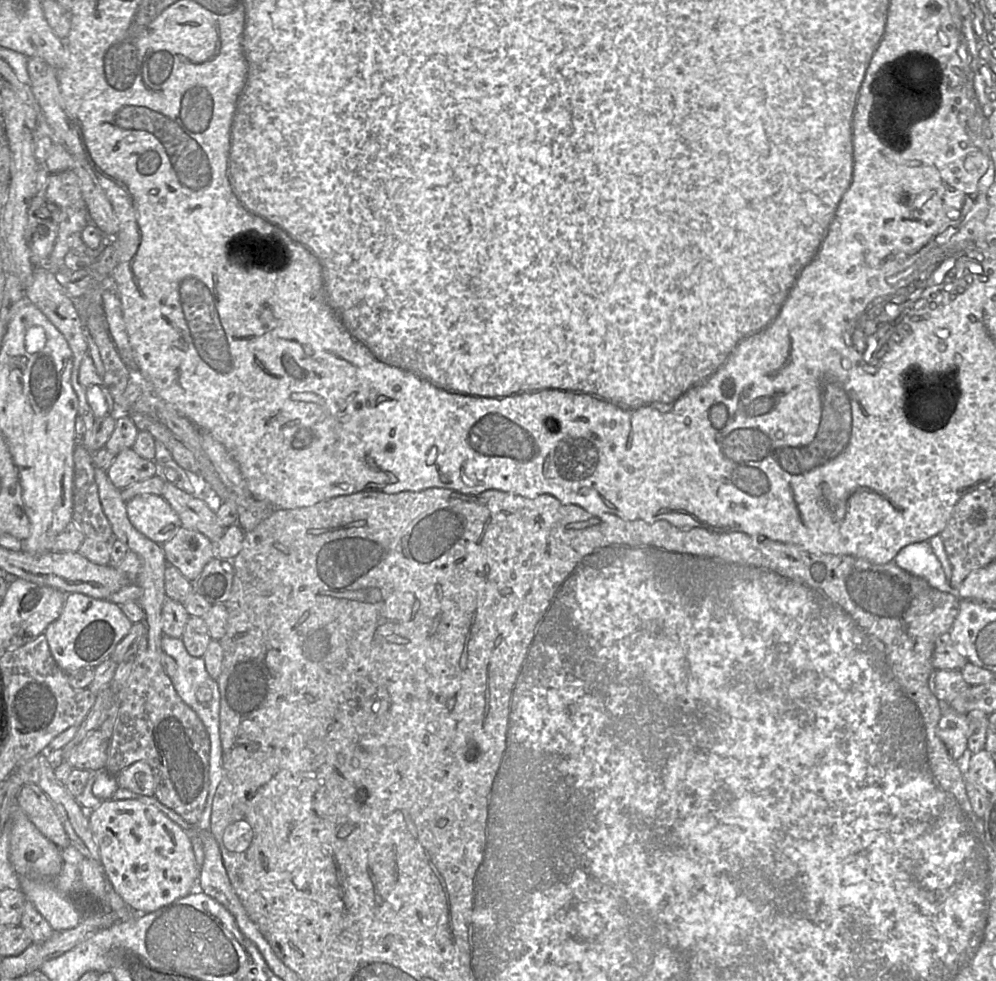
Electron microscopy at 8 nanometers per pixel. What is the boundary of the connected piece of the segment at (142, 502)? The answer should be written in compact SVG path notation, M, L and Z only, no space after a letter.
M140 495L126 502L132 525L155 543L163 544L181 527L177 513L161 495Z

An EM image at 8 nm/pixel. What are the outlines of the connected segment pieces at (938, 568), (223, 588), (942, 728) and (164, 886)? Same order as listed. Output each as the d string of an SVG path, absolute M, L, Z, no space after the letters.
M928 541L905 546L893 561L912 575L925 579L931 587L955 595L961 600L958 590L949 585L942 565Z
M213 557L193 583L193 590L211 605L223 604L229 597L233 584L232 560Z
M941 702L942 717L937 724L937 736L944 742L955 760L968 749L968 740L976 730L978 719L970 719L968 715L956 712L947 702Z
M110 799L102 801L88 813L105 877L133 910L139 914L153 912L193 891L201 891L198 888L200 866L196 862L190 836L157 808L136 799Z

